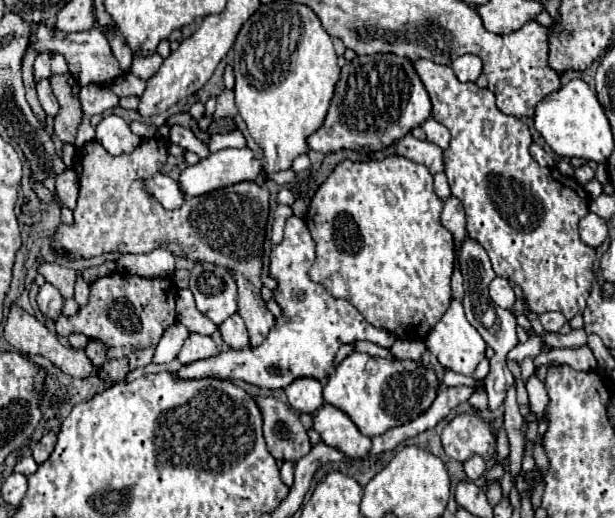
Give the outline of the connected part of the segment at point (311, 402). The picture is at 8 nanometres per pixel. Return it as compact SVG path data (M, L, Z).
M302 377L302 381L294 381L294 385L290 385L290 389L284 389L284 391L286 391L288 403L298 413L312 415L324 405L320 381L310 381L308 377Z

